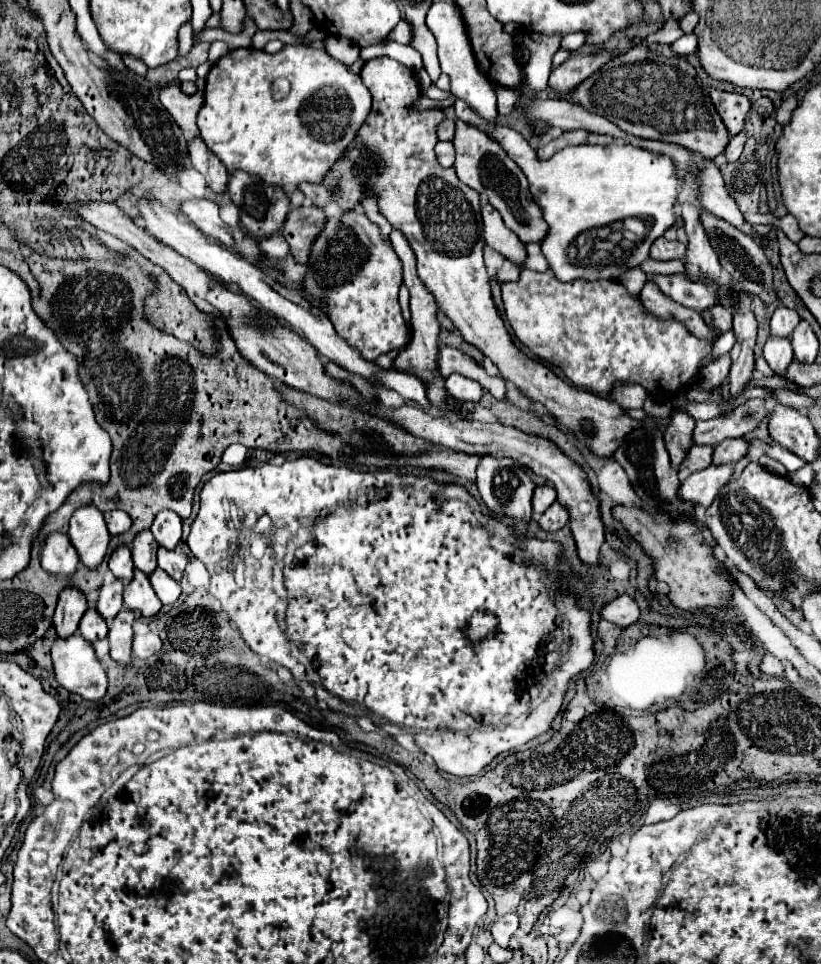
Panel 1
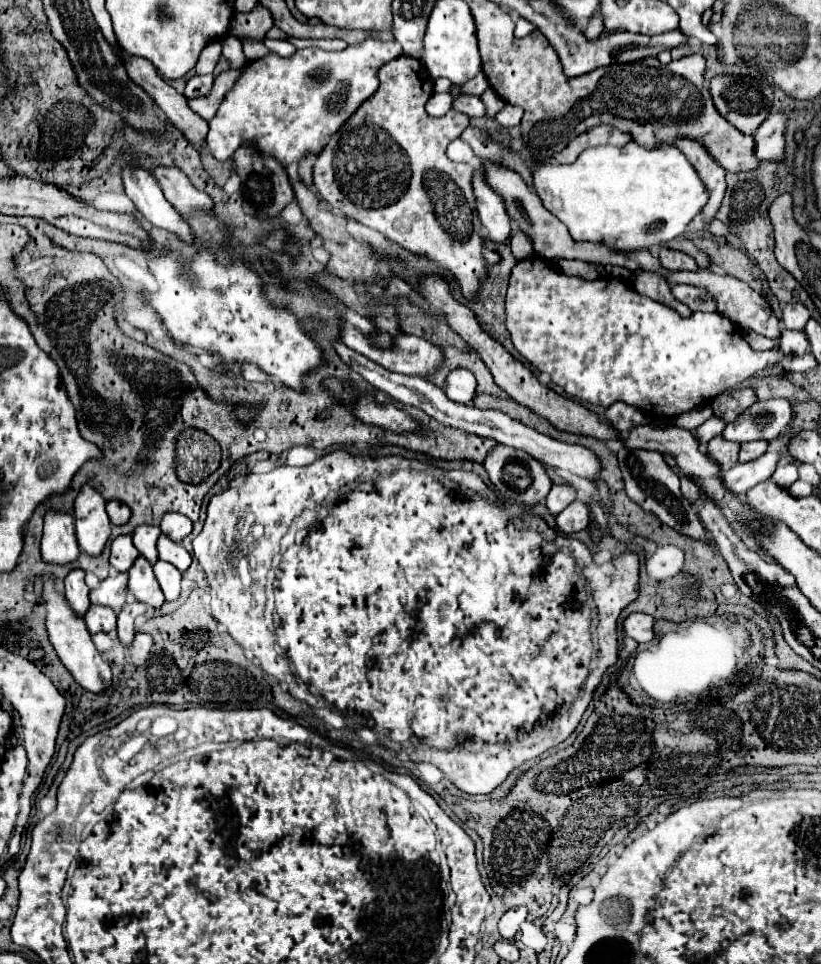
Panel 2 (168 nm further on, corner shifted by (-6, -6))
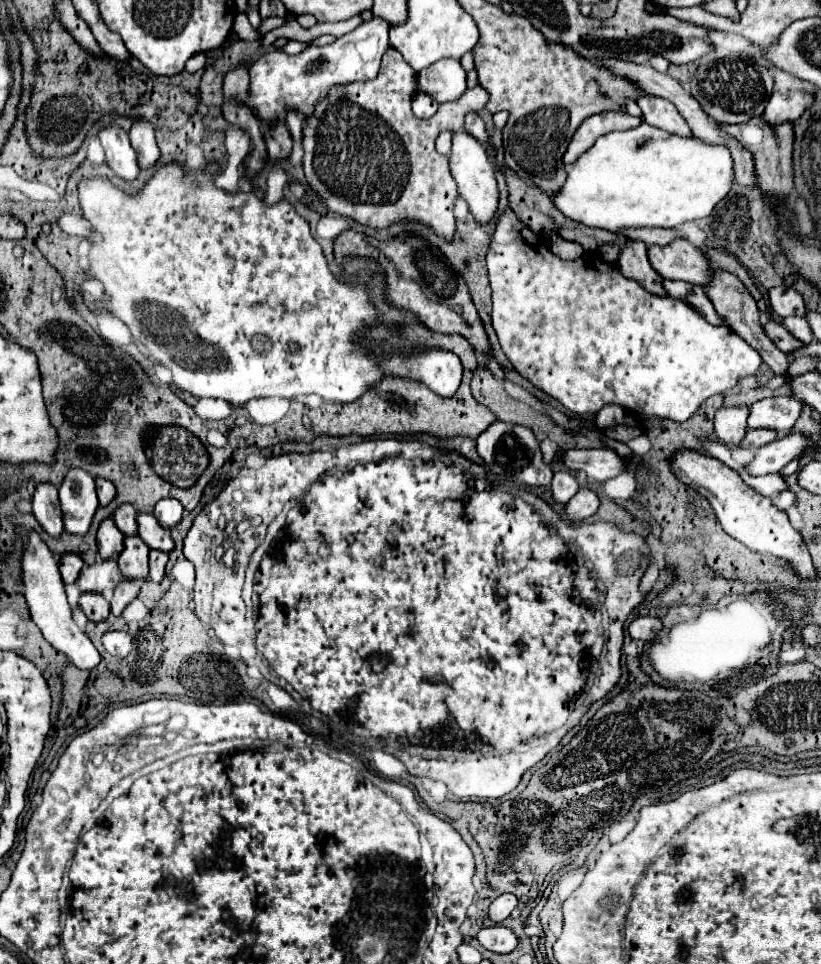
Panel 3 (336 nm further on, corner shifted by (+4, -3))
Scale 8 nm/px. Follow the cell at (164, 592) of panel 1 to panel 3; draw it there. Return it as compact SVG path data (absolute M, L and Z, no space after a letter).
M151 550L151 554L149 554L149 568L151 568L151 572L149 572L149 580L157 582L157 584L161 584L161 582L163 582L167 560L169 560L169 556L167 556L165 552Z

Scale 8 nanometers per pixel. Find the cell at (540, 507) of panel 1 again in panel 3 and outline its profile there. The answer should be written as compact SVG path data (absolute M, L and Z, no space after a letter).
M567 470L557 472L551 480L551 494L553 494L553 500L559 504L567 504L567 500L571 500L577 494L577 490L579 490L579 484L575 476Z

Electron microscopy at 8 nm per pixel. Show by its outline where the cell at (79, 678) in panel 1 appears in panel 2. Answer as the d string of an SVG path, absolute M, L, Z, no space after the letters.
M49 575L43 583L43 601L45 601L45 611L47 611L47 633L49 633L49 641L53 643L59 659L63 661L63 665L71 671L71 675L75 677L75 681L91 691L91 693L101 693L103 689L107 689L111 685L111 669L109 663L103 659L103 655L97 651L97 647L91 641L91 635L87 631L87 625L83 621L83 617L75 615L73 609L69 607L67 599L63 595L57 593L57 585L55 585L55 577Z

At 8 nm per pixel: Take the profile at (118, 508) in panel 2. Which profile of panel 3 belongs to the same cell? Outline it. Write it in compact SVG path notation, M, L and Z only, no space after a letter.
M97 478L97 496L99 496L101 506L107 506L115 498L115 494L117 494L117 490L109 480L99 480Z

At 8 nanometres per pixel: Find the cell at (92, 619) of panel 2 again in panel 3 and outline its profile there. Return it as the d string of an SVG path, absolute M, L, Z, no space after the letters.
M85 592L79 598L79 608L91 622L103 622L109 616L109 604L97 592Z

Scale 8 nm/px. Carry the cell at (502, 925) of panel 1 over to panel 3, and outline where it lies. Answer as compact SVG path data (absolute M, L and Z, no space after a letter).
M501 894L499 898L493 900L489 906L489 920L495 924L501 924L517 906L517 896L515 894Z

